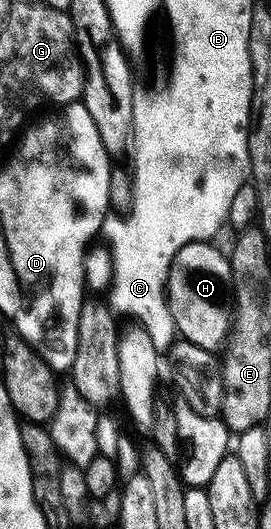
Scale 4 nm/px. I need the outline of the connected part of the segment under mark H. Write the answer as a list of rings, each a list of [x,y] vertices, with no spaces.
[[[213,242],[189,243],[176,253],[166,279],[166,304],[170,307],[175,332],[200,349],[217,352],[232,330],[234,278],[225,250]]]

